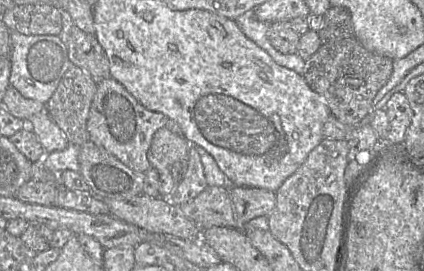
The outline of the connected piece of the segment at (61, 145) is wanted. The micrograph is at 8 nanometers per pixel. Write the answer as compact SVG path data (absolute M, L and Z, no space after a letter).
M48 109L35 114L28 120L28 128L38 137L46 153L65 149L69 141L51 118Z

